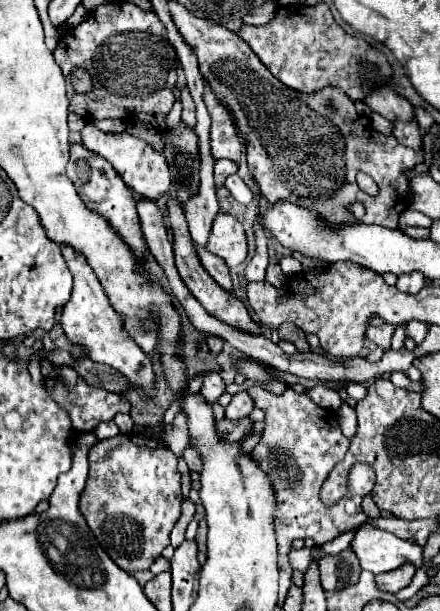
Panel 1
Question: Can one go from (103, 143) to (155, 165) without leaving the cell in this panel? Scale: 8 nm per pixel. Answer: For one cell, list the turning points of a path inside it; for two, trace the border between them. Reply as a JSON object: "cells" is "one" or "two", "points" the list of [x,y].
{"cells":"one","points":[[141,172],[154,173]]}

